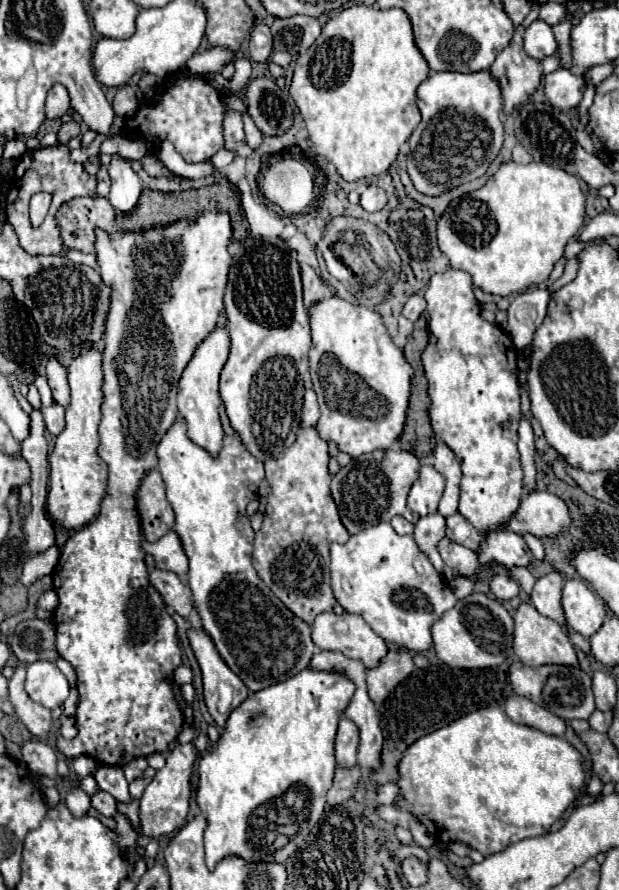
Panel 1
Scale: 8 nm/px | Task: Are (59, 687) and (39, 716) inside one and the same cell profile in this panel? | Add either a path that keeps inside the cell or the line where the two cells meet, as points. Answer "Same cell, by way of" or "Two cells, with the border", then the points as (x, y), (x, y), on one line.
Two cells, with the border (27, 665), (25, 689), (28, 696), (34, 702), (42, 704), (42, 706), (52, 711)

